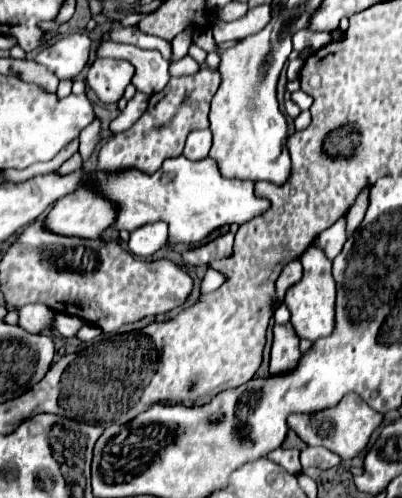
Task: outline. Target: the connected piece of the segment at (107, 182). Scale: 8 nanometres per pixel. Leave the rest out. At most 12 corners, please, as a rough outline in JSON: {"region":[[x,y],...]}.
{"region":[[213,158],[91,182],[119,204],[119,230],[163,220],[171,246],[199,246],[269,208],[255,180]]}

